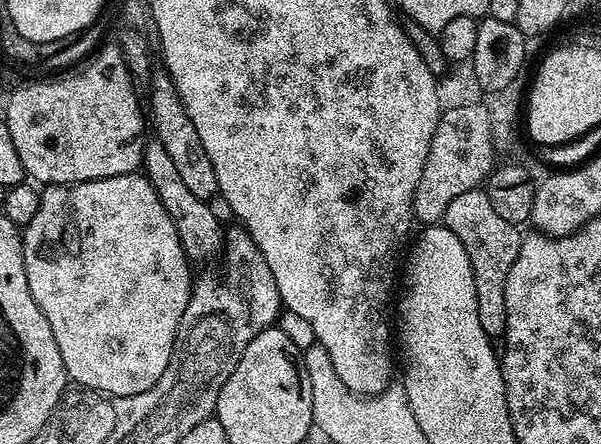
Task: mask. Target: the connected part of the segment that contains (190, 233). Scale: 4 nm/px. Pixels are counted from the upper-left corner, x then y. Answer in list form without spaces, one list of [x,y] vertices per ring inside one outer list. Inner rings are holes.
[[[155,141],[145,142],[143,174],[148,176],[150,185],[154,185],[154,191],[158,193],[158,199],[162,205],[166,205],[166,213],[170,213],[170,221],[174,221],[174,229],[178,229],[178,241],[182,241],[182,249],[186,257],[193,263],[204,263],[221,254],[224,242],[224,231],[220,227],[220,219],[212,212],[211,202],[194,197],[190,189],[182,181],[178,169],[174,169],[174,161],[166,154],[166,149]]]

